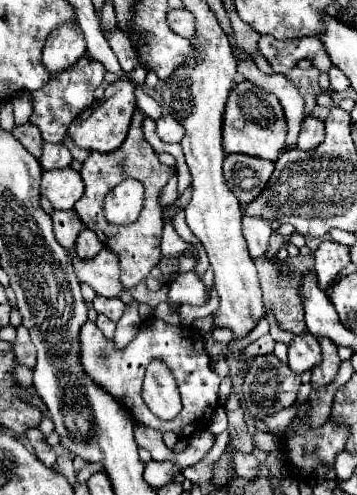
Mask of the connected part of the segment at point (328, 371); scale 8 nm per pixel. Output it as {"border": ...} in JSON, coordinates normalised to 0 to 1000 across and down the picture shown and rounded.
{"border":[[[896,683],[896,699],[902,699],[902,735],[891,743],[874,747],[874,764],[868,764],[868,776],[880,784],[896,784],[896,780],[913,780],[924,772],[936,772],[941,756],[947,756],[947,743],[952,743],[952,723],[947,723],[947,711],[941,711],[941,699],[930,687],[913,687],[913,683]]]}

